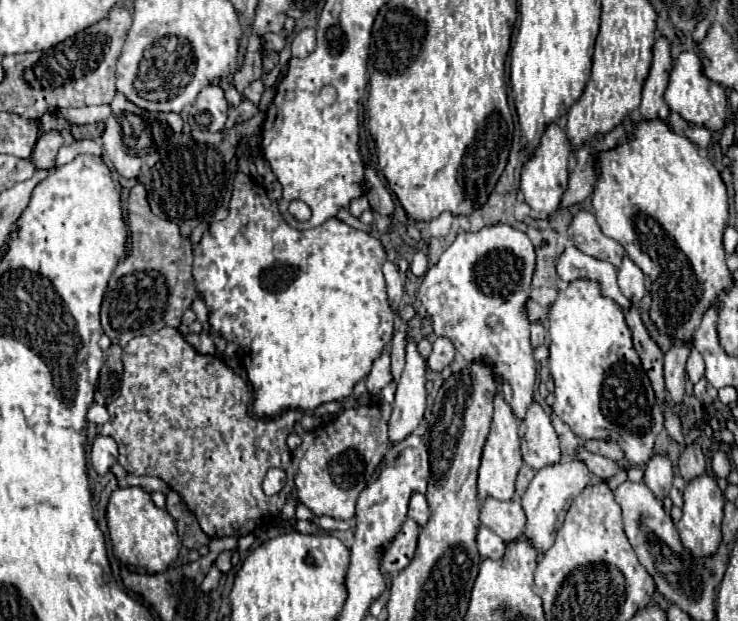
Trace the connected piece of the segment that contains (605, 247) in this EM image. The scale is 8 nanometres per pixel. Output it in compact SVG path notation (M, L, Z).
M580 209L574 217L572 217L572 223L568 227L568 235L572 237L572 243L586 255L590 257L596 257L596 259L604 259L608 263L612 263L614 267L618 267L618 263L622 261L622 255L624 255L624 247L606 237L598 223L596 223L596 217L592 215L592 211L588 209Z

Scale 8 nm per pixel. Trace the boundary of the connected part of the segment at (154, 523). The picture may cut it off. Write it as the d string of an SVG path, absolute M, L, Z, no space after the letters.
M140 487L116 489L110 495L106 519L114 557L120 559L124 565L134 567L140 573L162 573L176 561L180 549L176 523L166 509L160 509L152 503L150 495L144 489Z

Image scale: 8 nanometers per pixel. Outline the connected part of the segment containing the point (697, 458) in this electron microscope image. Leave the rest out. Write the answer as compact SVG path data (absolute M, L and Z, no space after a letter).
M688 445L682 455L680 455L680 475L690 481L698 475L702 475L706 471L706 457L702 453L702 447L700 445Z

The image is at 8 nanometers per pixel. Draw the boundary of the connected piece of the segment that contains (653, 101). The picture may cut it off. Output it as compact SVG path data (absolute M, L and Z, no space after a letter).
M658 37L652 47L654 59L650 65L650 73L644 81L642 89L642 103L640 103L640 115L642 119L656 119L656 117L668 117L670 109L664 101L666 83L670 77L672 57L670 57L670 41L666 37Z

